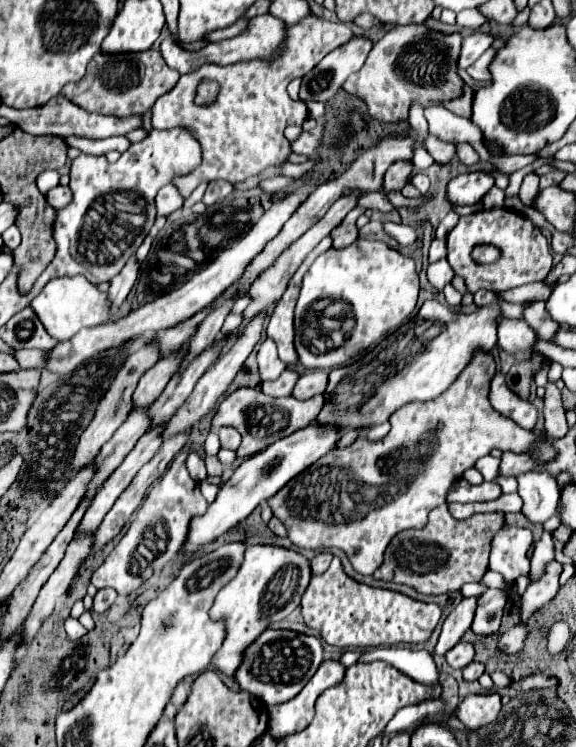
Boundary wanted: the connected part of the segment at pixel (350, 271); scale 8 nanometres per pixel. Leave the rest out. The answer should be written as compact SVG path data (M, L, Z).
M357 239L345 249L329 249L319 255L303 275L301 293L295 307L295 349L299 361L307 369L343 367L359 351L369 349L387 333L393 333L411 316L419 295L419 275L415 261L399 251L389 249L383 241Z

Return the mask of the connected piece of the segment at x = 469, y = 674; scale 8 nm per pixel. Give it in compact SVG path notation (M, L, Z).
M471 661L471 663L463 669L463 679L465 679L465 681L475 681L475 679L479 679L479 675L481 675L483 671L485 671L483 663Z

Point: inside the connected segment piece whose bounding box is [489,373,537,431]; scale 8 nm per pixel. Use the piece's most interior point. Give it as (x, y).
(503, 400)

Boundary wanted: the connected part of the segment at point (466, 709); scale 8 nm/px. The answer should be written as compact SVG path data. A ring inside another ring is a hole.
M489 693L489 695L467 695L453 711L453 715L467 729L477 729L495 721L499 711L501 711L499 693Z

